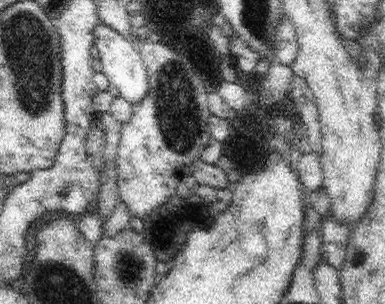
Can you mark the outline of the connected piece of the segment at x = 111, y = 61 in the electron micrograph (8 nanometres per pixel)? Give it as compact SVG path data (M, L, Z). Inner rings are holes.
M103 22L95 25L91 35L94 40L94 54L100 60L103 67L102 73L107 76L110 84L119 89L122 97L130 103L141 100L148 91L148 72L137 40Z

